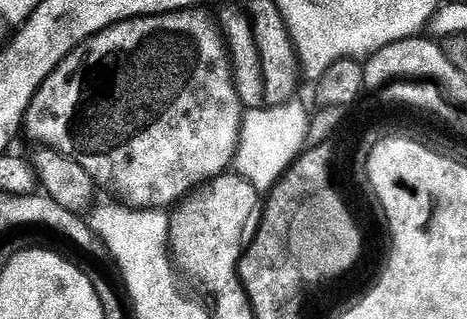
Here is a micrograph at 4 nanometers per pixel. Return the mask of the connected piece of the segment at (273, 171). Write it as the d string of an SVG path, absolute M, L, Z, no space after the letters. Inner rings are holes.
M293 100L284 106L254 108L254 118L242 119L242 136L232 166L241 178L249 180L260 192L269 191L271 186L275 186L307 145L312 118L310 122L310 114L305 105L298 110L301 104L301 101ZM250 154L254 154L254 158L262 158L262 162L258 162L258 170L250 170Z

